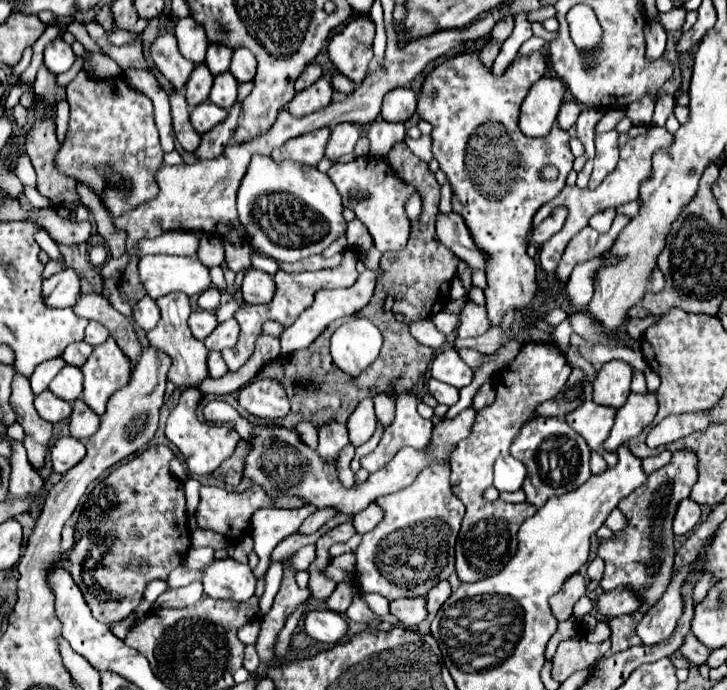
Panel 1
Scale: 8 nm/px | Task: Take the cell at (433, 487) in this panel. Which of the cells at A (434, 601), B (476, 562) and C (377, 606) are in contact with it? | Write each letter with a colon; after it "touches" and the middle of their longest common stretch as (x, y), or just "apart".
A: touches (435, 585)
B: touches (463, 515)
C: touches (372, 592)

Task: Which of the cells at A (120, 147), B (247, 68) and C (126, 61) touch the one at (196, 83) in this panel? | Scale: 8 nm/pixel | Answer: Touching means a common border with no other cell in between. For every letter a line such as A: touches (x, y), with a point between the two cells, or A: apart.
A: apart
B: apart
C: apart

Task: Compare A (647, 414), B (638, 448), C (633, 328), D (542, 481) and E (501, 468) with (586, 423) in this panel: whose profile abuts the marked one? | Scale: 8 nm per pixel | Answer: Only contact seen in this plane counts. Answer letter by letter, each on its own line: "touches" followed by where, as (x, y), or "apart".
A: touches (610, 430)
B: apart
C: apart
D: touches (576, 432)
E: apart

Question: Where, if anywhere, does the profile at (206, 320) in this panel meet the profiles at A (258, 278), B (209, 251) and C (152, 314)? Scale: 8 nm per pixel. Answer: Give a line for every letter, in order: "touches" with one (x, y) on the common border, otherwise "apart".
A: apart
B: apart
C: apart

